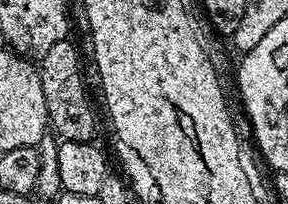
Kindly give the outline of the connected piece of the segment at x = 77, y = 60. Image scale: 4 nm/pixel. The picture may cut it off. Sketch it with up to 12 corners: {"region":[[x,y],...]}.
{"region":[[70,38],[38,64],[49,127],[90,143],[99,119]]}

